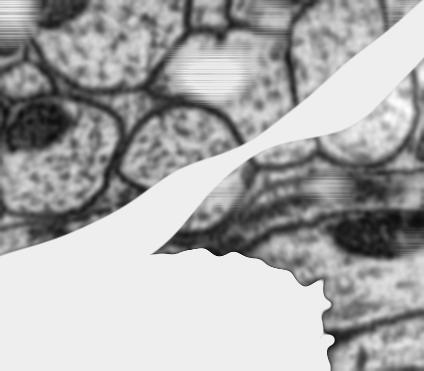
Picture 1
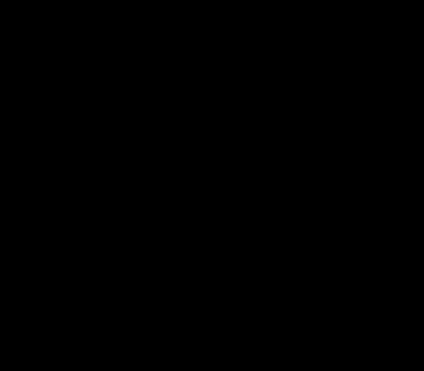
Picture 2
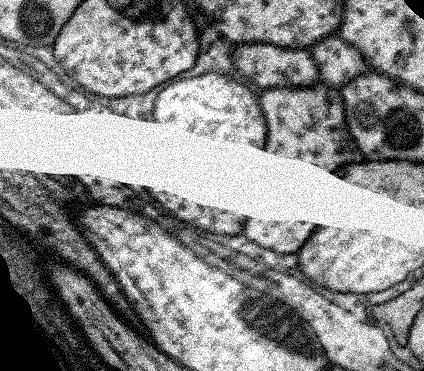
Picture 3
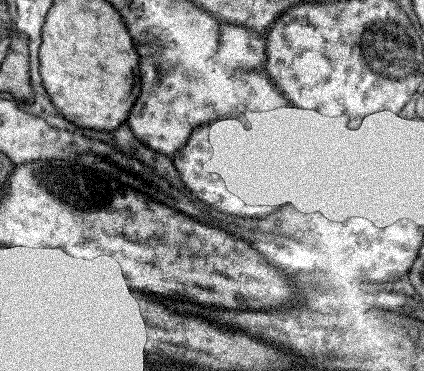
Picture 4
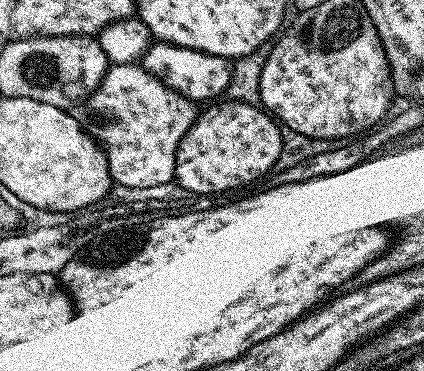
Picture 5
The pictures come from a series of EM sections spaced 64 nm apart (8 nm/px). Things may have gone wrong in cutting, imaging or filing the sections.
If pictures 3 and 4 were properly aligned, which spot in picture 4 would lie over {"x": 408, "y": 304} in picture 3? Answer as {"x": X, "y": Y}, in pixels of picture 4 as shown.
{"x": 13, "y": 59}

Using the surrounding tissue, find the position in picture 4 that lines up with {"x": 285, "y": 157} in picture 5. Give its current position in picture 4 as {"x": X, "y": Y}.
{"x": 274, "y": 222}

